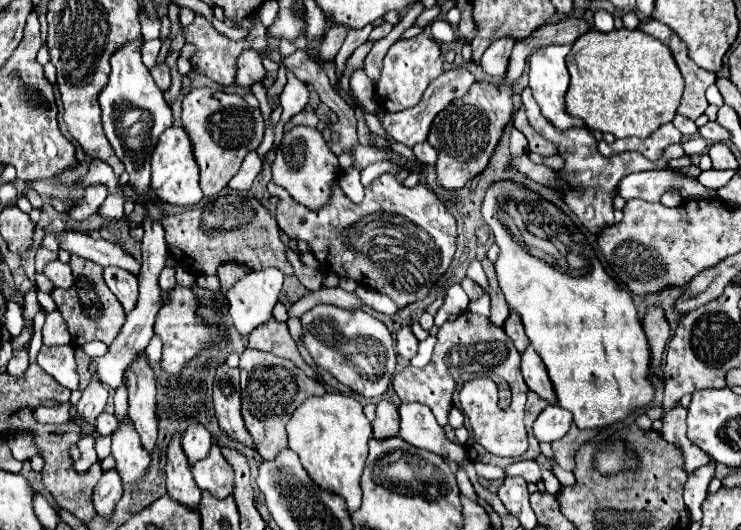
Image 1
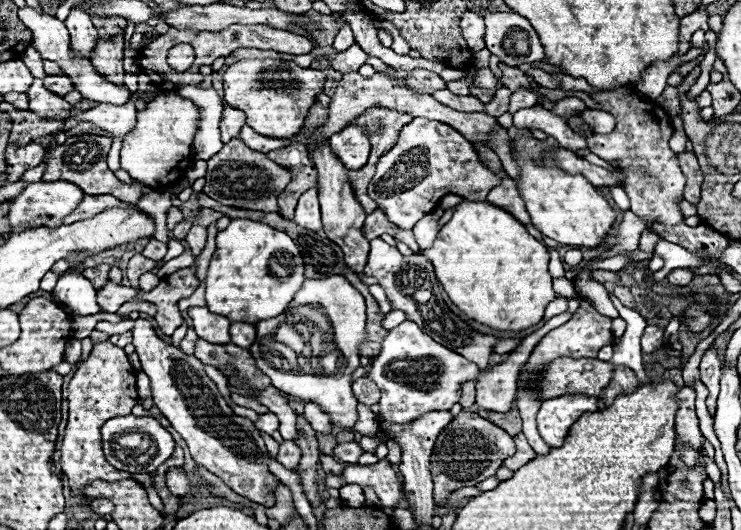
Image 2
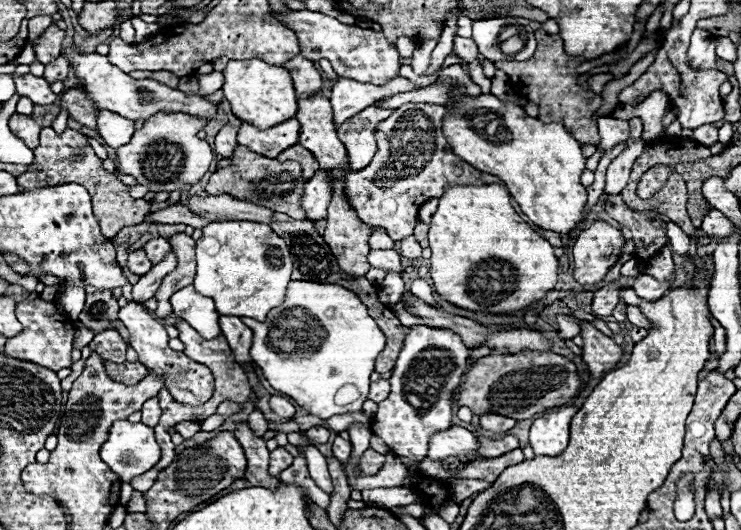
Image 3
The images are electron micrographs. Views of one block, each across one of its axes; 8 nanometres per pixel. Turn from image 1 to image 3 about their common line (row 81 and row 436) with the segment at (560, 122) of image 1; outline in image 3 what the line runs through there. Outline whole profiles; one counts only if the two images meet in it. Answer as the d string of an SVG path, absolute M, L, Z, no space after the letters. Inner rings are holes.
M558 408L536 418L530 428L530 444L538 456L558 456L568 448L568 428L578 408Z

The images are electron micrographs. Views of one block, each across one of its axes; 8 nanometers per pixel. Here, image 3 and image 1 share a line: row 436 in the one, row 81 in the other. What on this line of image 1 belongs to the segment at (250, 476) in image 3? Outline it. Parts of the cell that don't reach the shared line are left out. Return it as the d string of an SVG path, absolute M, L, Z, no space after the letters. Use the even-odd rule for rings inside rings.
M244 52L244 56L240 56L236 86L250 90L252 84L262 82L264 78L266 78L266 70L262 66L262 58L256 56L256 52Z

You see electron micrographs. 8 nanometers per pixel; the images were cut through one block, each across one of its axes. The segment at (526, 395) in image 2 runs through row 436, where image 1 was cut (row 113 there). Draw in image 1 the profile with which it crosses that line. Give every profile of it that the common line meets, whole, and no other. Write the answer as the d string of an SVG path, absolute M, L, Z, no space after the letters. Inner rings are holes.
M526 86L522 92L522 102L526 106L526 114L530 120L530 126L536 128L546 140L552 140L558 148L558 154L564 158L564 168L558 170L558 178L566 180L566 184L572 188L568 192L558 192L564 204L578 216L578 220L592 232L598 234L602 228L614 224L614 204L612 200L616 198L618 184L624 176L632 172L641 172L654 169L665 169L670 160L685 155L681 143L672 144L666 148L663 155L655 162L644 158L640 152L624 152L616 156L602 156L598 152L598 142L594 134L588 128L570 128L570 130L558 130L554 128L542 114L540 108L532 96L532 90Z

